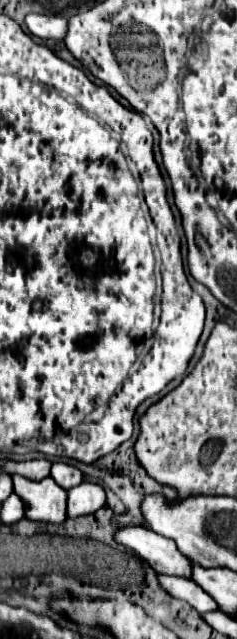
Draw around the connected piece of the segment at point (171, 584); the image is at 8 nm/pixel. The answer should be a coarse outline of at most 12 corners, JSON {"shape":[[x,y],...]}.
{"shape":[[159,575],[167,593],[199,613],[219,609],[195,581]]}

